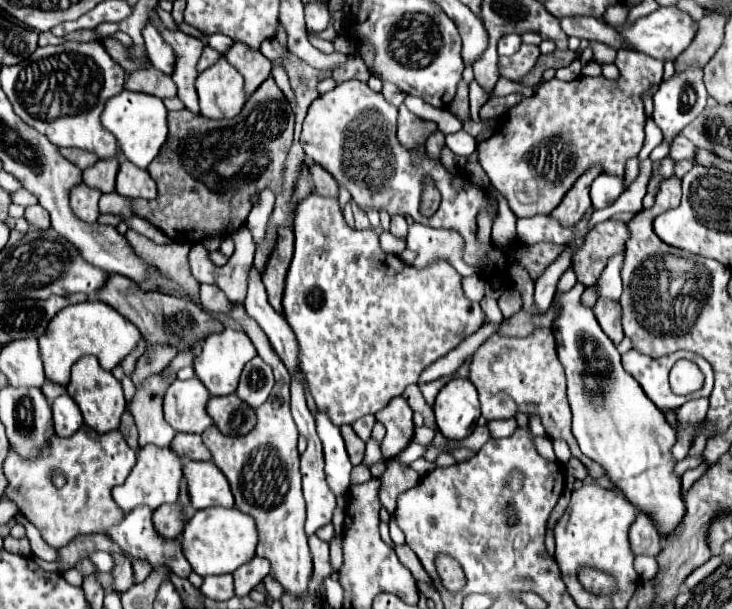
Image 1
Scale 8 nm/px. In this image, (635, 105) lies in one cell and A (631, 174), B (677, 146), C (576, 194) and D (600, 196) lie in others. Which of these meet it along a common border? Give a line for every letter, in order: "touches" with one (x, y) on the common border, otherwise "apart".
A: touches (626, 163)
B: apart
C: touches (575, 182)
D: touches (613, 173)

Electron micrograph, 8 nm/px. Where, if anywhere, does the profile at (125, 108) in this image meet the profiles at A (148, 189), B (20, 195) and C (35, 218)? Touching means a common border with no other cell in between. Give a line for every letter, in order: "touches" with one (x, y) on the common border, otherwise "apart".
A: touches (133, 163)
B: apart
C: apart

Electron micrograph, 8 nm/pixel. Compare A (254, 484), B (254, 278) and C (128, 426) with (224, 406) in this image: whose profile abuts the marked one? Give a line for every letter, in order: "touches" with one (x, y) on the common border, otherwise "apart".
A: touches (237, 435)
B: apart
C: apart

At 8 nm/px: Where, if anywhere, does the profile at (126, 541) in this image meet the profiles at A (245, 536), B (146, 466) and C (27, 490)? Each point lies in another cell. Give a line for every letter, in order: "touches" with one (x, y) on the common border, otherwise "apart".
A: touches (185, 556)
B: touches (140, 505)
C: touches (116, 523)

